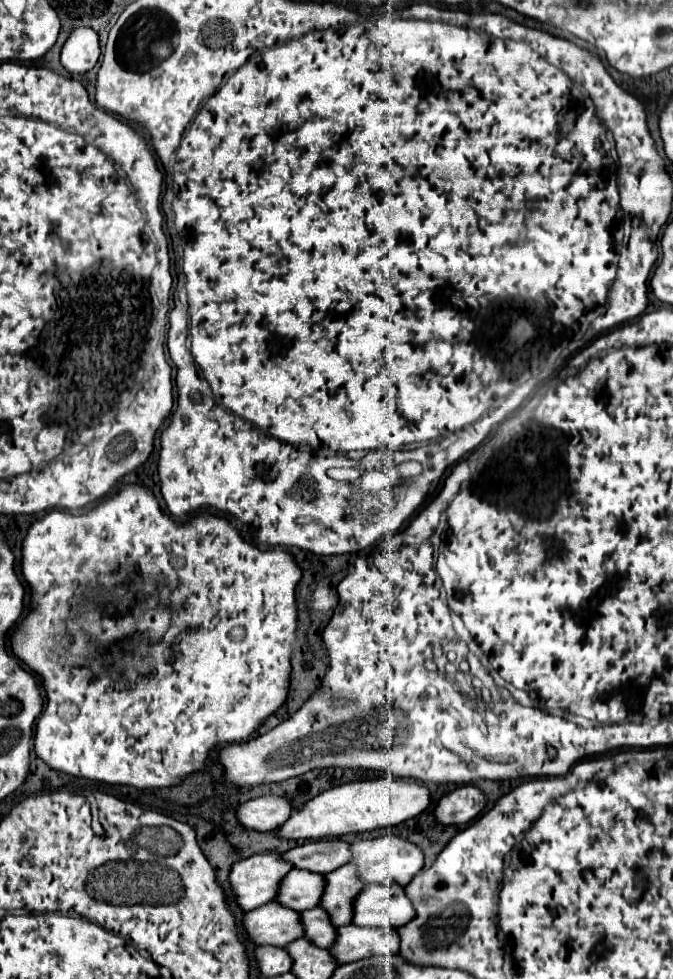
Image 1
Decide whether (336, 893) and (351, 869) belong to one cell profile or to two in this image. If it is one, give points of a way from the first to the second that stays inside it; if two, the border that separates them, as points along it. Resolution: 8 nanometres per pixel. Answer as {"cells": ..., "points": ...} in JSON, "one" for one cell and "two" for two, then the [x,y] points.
{"cells":"one","points":[[338,879]]}

